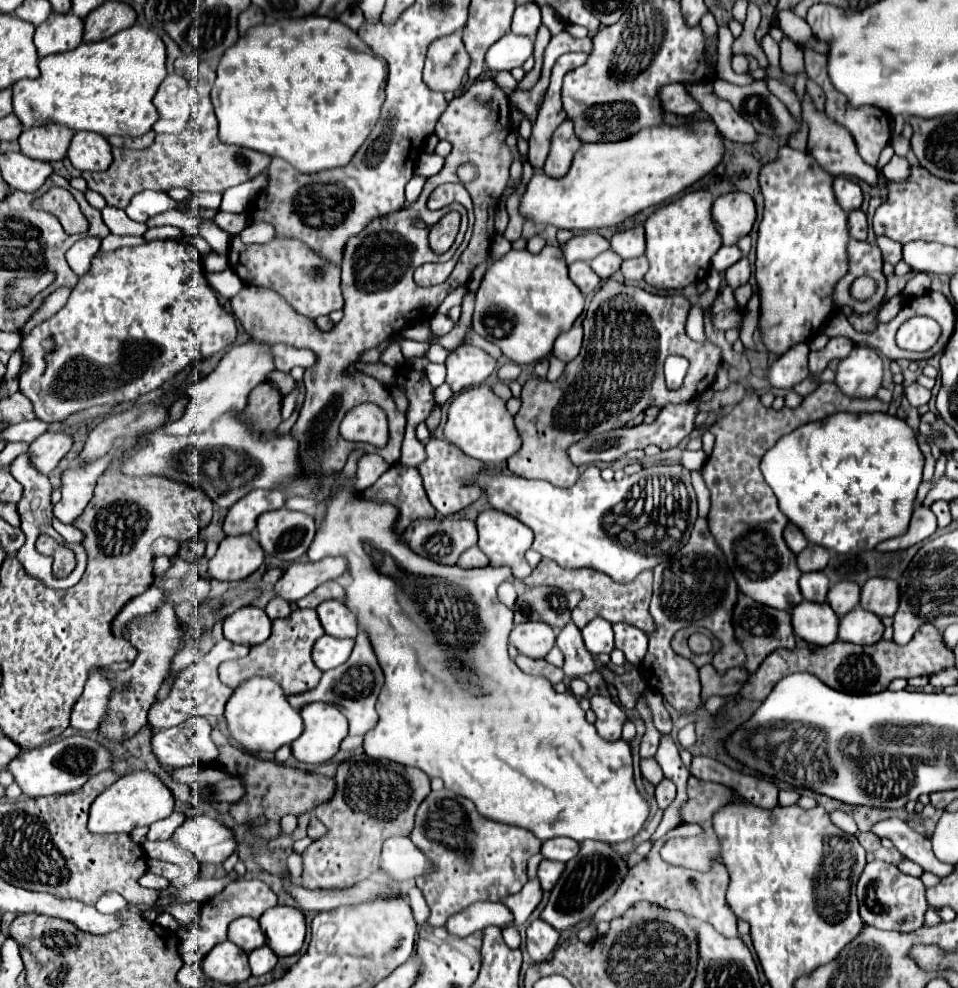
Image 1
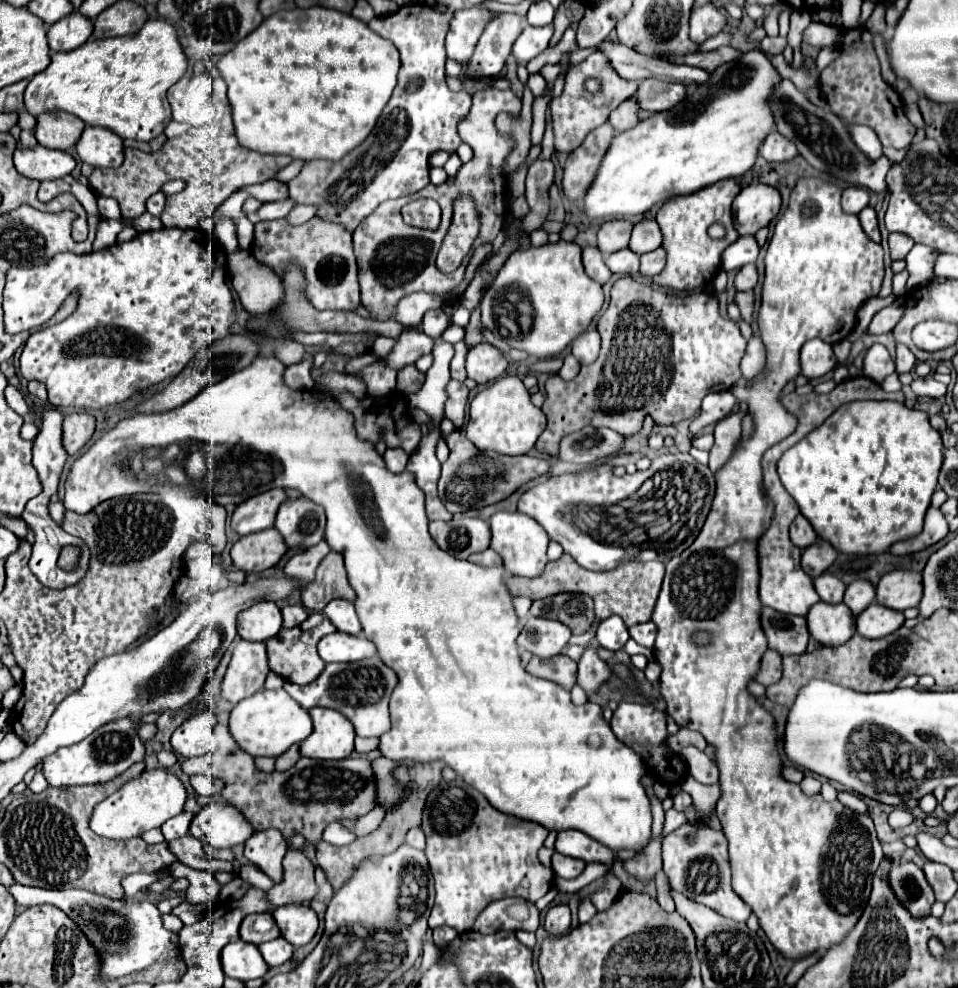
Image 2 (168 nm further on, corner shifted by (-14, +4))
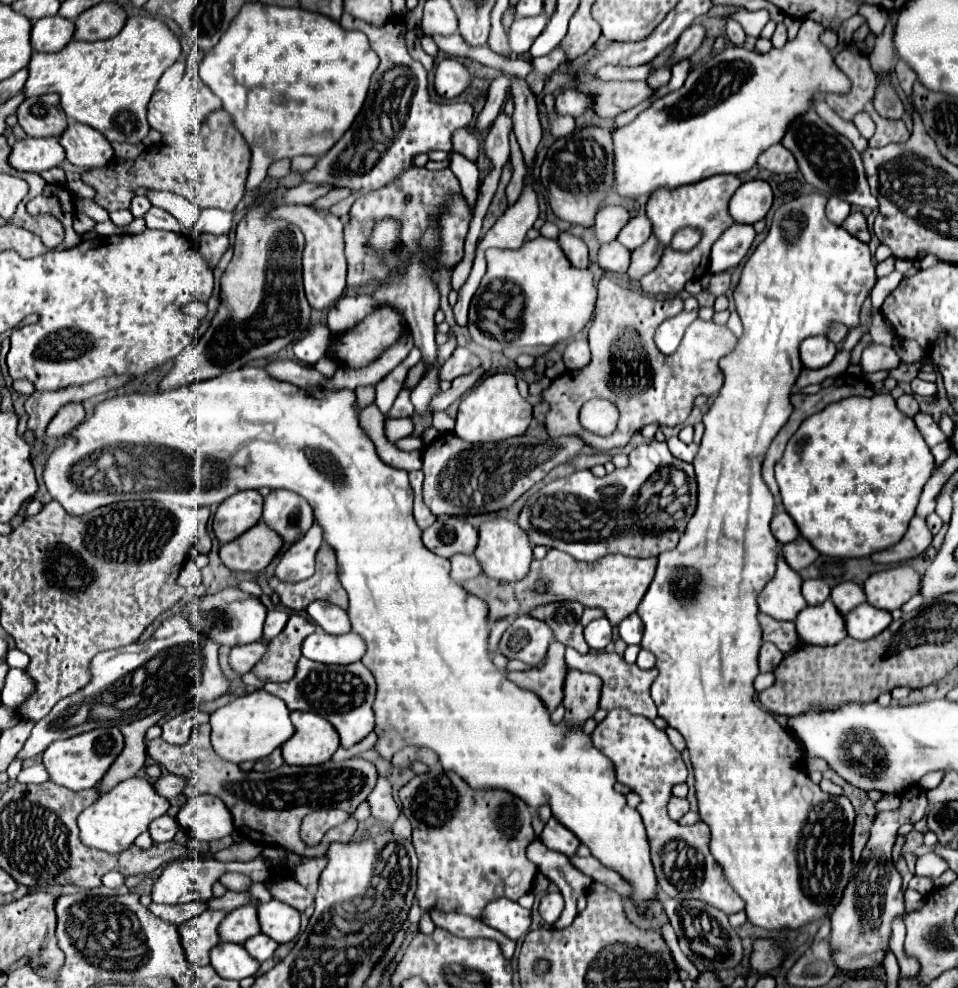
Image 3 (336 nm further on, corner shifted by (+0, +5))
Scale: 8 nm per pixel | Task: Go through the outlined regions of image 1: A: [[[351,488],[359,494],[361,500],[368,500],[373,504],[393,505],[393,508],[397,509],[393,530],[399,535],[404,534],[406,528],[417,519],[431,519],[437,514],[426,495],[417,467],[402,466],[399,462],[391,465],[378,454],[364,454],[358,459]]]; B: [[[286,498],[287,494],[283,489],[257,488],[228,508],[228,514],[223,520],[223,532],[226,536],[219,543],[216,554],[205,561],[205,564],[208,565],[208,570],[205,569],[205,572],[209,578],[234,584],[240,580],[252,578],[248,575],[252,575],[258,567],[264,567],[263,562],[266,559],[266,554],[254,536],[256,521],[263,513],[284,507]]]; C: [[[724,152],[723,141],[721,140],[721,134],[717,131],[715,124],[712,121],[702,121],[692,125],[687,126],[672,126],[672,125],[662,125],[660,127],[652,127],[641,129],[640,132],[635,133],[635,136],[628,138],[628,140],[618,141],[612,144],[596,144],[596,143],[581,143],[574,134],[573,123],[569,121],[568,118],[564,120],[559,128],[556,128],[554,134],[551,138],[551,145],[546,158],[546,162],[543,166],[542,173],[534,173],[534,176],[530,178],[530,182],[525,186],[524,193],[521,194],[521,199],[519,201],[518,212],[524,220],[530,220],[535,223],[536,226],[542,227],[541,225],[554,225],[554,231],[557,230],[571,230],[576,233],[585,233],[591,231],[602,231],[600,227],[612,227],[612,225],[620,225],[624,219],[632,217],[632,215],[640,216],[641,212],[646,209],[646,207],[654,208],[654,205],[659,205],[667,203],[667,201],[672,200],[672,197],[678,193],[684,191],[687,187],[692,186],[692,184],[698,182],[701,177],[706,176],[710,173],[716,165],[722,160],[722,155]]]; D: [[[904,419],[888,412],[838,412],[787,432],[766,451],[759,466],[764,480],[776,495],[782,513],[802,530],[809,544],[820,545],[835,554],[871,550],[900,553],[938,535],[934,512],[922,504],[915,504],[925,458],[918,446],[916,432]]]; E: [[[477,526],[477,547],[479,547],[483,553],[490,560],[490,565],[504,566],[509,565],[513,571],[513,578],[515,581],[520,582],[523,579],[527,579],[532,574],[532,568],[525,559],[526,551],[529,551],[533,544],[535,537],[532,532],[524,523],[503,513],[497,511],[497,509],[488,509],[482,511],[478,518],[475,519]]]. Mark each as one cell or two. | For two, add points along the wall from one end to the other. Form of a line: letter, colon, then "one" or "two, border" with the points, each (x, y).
A: two, border (391, 466), (375, 481), (359, 494)
B: two, border (253, 534), (244, 533), (226, 536)
C: two, border (583, 144), (574, 153), (568, 169), (561, 176), (550, 176), (542, 172)
D: two, border (916, 505), (912, 509), (908, 527), (901, 534), (881, 541), (875, 549)
E: one

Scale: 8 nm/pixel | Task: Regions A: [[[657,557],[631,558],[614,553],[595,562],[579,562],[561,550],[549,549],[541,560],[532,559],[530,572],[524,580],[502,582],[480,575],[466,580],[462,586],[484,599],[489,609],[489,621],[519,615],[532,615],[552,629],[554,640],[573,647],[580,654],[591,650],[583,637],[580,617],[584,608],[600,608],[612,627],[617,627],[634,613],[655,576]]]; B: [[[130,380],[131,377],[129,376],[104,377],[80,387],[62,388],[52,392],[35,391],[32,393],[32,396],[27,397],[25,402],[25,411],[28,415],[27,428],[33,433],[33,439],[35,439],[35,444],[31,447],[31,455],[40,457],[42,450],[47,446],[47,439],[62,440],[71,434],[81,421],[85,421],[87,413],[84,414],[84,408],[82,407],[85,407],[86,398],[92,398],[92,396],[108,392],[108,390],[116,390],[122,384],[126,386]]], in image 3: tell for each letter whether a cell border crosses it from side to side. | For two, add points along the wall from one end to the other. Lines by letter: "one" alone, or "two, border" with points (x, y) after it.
A: two, border (585, 607), (577, 601), (567, 599), (540, 604), (534, 607), (529, 614)
B: two, border (83, 403), (70, 402), (64, 404), (47, 424), (45, 430), (47, 438)

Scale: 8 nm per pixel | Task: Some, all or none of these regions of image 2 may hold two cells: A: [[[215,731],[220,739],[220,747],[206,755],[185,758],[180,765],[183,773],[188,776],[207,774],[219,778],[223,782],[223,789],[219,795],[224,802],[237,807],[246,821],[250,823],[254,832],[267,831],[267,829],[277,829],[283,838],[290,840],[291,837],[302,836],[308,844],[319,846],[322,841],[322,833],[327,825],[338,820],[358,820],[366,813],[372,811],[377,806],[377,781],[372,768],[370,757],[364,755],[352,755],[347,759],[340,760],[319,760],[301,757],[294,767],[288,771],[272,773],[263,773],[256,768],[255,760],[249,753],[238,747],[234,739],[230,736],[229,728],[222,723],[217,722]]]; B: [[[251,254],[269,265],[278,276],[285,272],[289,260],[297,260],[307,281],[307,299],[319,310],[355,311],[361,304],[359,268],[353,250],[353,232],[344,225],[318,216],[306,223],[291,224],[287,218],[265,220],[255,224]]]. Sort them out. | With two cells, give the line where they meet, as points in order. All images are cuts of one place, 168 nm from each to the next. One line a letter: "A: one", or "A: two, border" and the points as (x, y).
A: one
B: one

